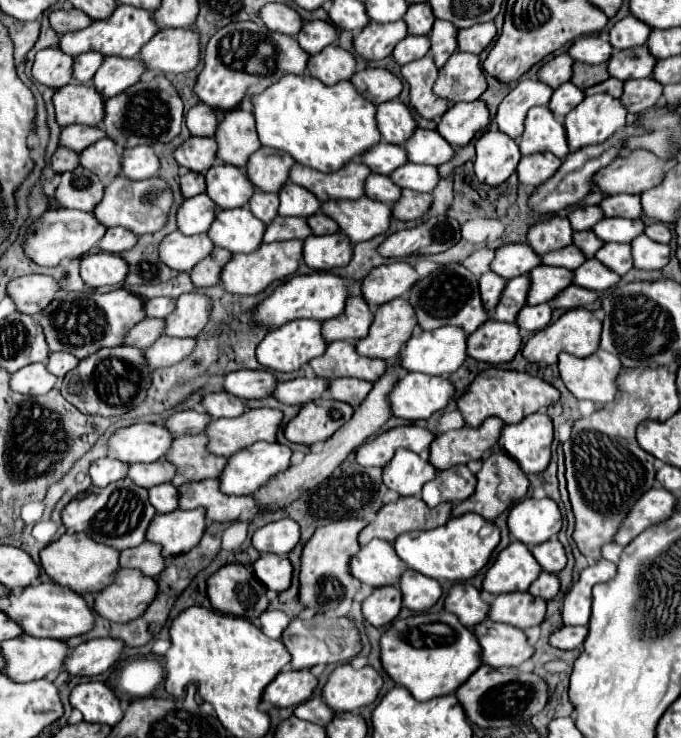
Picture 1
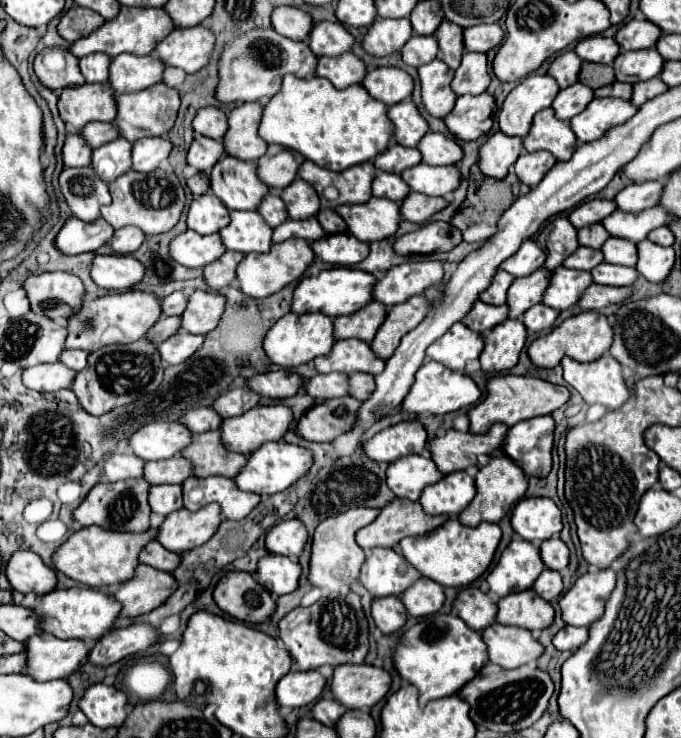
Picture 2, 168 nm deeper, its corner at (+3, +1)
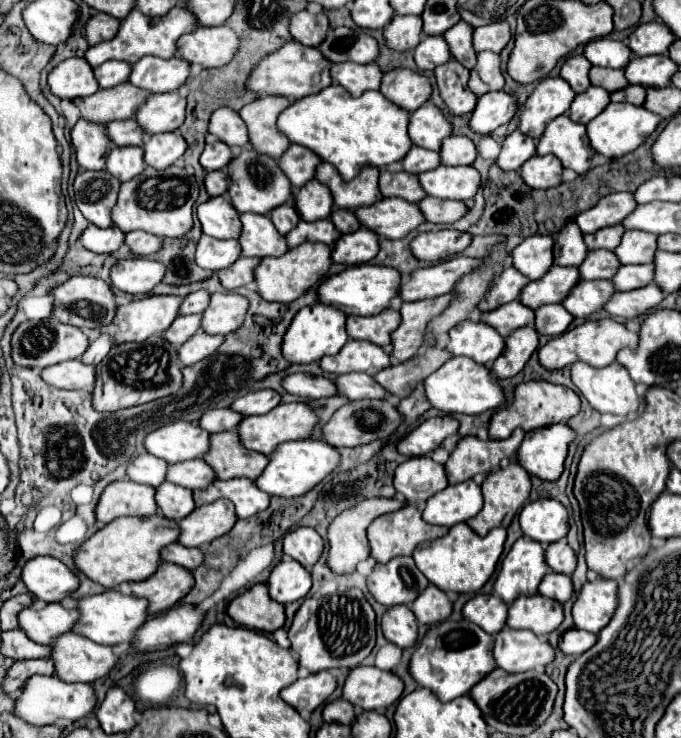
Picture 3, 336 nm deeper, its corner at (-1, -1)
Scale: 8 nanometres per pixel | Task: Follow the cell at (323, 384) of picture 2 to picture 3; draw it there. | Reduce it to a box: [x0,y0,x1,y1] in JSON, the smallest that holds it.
[334,374,388,400]

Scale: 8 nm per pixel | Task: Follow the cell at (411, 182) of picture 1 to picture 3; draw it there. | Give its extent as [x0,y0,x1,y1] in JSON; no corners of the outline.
[418,166,480,200]

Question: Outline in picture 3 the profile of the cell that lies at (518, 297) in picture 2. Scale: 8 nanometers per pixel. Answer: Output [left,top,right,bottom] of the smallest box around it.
[520,264,580,310]

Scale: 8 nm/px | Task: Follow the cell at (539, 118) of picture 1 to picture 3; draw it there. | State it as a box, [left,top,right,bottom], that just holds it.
[536,114,594,174]

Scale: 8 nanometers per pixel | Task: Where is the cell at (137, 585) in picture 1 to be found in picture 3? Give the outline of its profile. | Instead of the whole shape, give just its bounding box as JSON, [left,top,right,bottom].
[130,562,194,616]

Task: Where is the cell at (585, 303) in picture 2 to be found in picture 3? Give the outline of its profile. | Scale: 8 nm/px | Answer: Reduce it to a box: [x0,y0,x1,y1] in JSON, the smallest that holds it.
[604,282,664,318]

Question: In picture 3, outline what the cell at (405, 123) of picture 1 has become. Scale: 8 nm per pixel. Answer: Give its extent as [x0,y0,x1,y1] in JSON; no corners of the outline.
[408,104,452,150]

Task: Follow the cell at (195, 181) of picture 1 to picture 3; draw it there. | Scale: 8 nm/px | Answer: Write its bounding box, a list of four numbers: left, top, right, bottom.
[204,170,228,196]

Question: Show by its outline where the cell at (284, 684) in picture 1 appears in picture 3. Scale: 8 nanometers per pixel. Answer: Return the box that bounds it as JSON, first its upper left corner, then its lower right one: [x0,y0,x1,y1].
[280,672,336,718]

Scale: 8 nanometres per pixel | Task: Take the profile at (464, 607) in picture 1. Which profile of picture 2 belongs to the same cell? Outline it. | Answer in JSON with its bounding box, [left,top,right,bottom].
[456,586,496,630]

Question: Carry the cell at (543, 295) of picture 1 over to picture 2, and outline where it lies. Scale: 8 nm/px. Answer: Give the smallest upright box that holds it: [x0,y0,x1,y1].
[542,266,592,310]

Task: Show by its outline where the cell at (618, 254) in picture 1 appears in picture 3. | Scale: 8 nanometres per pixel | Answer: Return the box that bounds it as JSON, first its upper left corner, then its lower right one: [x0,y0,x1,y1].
[614,230,656,264]

